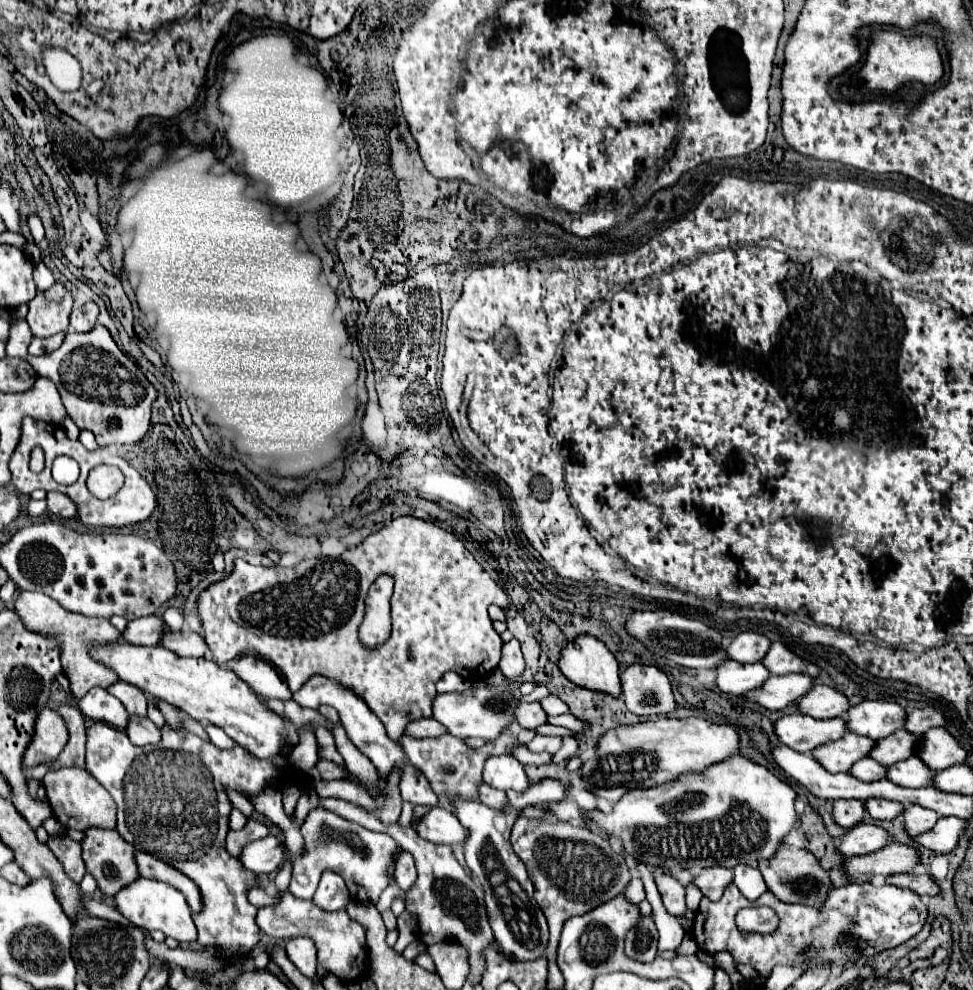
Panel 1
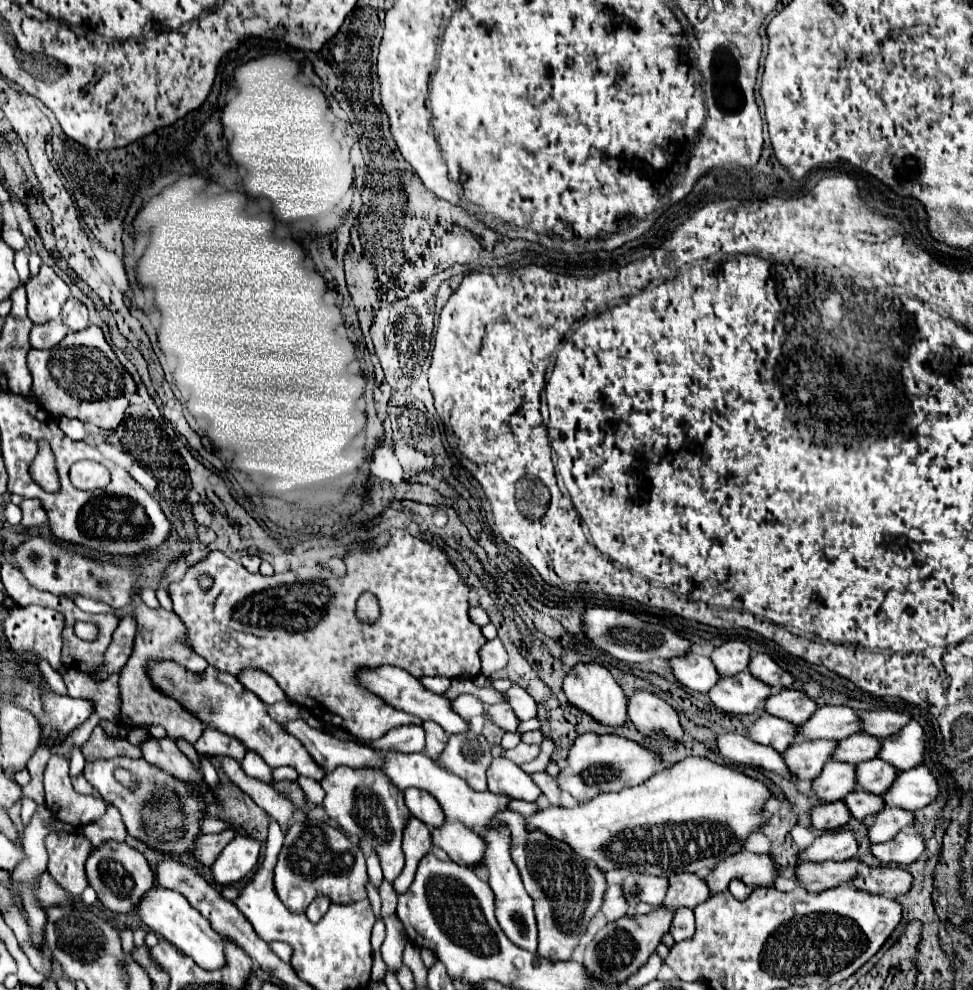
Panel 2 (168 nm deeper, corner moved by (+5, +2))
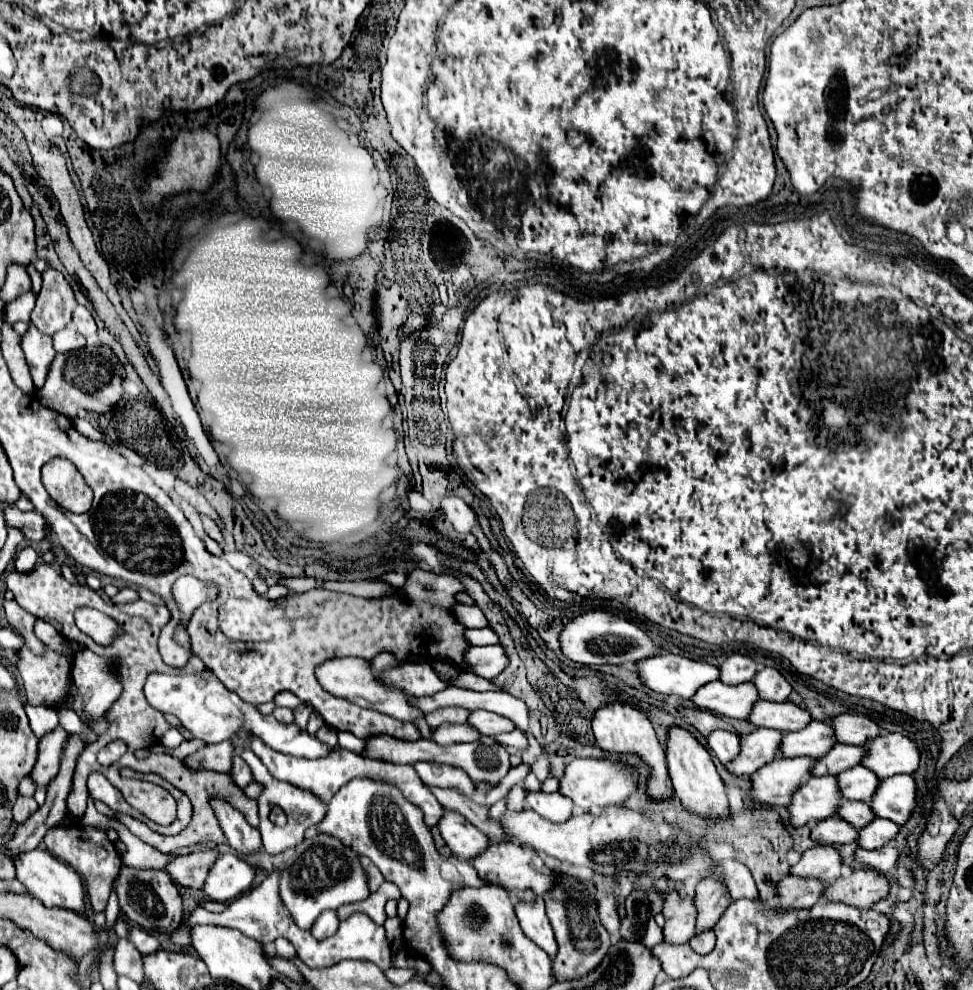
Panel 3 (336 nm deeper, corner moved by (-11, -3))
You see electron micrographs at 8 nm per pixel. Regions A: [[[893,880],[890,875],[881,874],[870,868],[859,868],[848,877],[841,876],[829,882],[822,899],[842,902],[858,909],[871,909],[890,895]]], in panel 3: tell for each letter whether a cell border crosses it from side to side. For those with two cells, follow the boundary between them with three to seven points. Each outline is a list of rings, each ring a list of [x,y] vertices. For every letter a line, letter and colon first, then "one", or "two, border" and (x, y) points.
A: one

